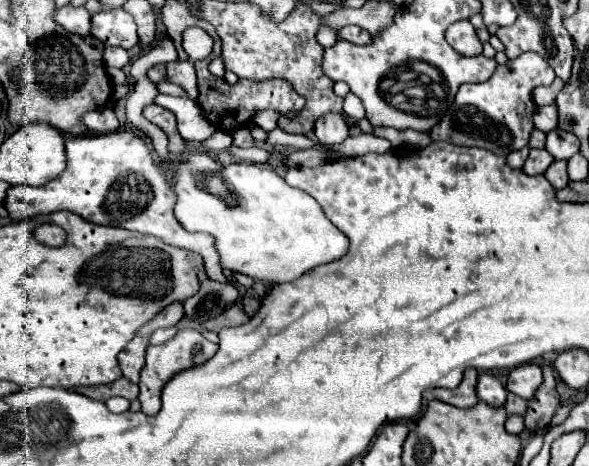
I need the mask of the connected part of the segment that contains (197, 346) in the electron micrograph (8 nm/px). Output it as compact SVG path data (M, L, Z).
M181 329L175 339L171 339L169 343L165 345L159 345L159 347L153 347L149 345L147 347L147 363L141 371L141 381L139 381L139 401L141 401L141 411L145 415L155 415L159 411L159 405L161 405L161 389L165 387L165 383L175 377L177 373L185 371L185 369L191 369L191 367L199 367L203 365L205 361L209 361L213 355L217 353L217 345L213 345L211 341L207 341L199 331L195 329Z

